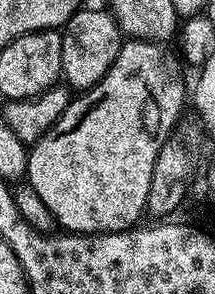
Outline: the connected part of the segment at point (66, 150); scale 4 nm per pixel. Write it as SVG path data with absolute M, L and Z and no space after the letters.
M126 39L122 43L119 54L111 66L111 70L107 70L107 74L103 74L102 80L94 84L93 87L74 95L70 99L67 110L63 110L63 114L53 123L51 128L41 136L36 144L29 148L27 182L33 187L35 194L43 202L46 213L50 217L53 215L65 227L62 229L66 233L92 234L95 232L123 232L127 228L134 227L140 221L137 219L140 218L141 214L143 216L143 213L146 211L148 191L151 189L151 178L152 172L155 170L156 158L160 154L161 147L164 146L174 129L178 127L179 121L183 116L181 114L181 107L184 106L185 100L187 104L187 84L185 88L185 80L181 77L182 61L176 55L173 57L165 48L168 47L156 40Z

